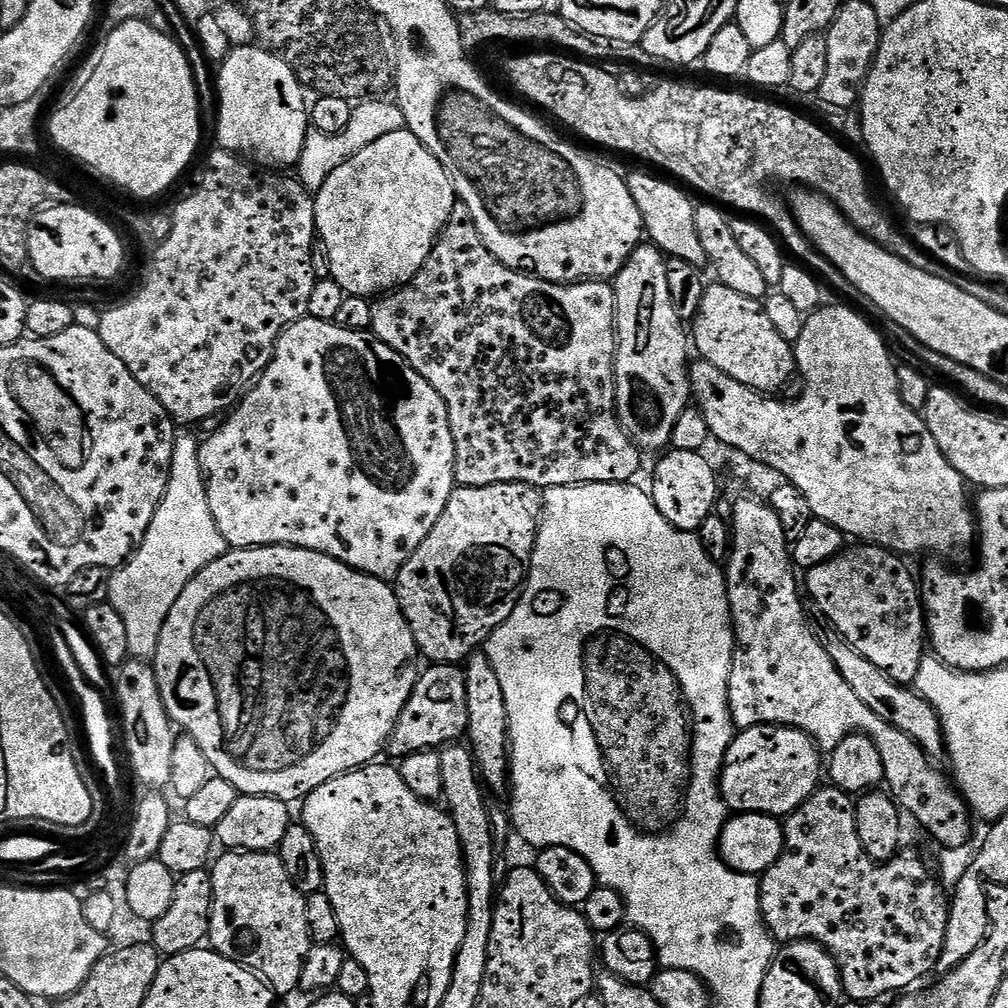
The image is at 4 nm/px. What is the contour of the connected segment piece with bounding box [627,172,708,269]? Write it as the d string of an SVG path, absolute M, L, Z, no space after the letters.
M636 172L633 176L627 177L630 194L644 219L647 239L655 244L665 257L690 262L696 268L703 269L708 264L708 258L706 250L702 248L702 241L698 238L698 226L694 224L696 213L694 200L687 196L689 193L679 183L668 178L661 178L659 175L656 176Z

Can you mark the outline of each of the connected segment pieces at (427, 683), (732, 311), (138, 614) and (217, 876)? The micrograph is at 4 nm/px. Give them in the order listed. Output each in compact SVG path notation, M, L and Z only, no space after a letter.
M432 664L416 678L416 685L398 714L392 737L386 745L387 755L399 762L411 752L439 750L446 744L455 744L468 731L468 703L463 667L454 664Z
M719 282L709 283L705 287L702 306L691 325L690 336L695 351L696 348L700 351L699 359L718 366L722 374L730 374L730 378L756 392L779 393L798 368L793 345L787 344L782 334L774 330L770 318L766 318L763 303L746 298L746 294L738 294L730 290L730 286Z
M184 430L176 437L172 469L168 475L166 494L154 514L154 522L150 522L150 530L146 530L146 538L138 545L130 559L113 571L110 578L110 594L108 603L122 614L126 622L126 642L128 643L129 657L145 662L151 661L158 650L158 638L162 634L162 626L174 606L178 602L178 594L186 590L186 586L210 562L229 551L227 542L222 538L218 526L214 522L214 514L210 514L208 501L208 486L204 482L204 471L200 468L199 439L191 436L191 431Z
M225 851L215 857L211 865L212 917L208 923L207 943L213 952L230 958L236 964L256 973L277 996L288 998L292 991L300 988L303 964L314 941L306 922L307 899L290 882L286 866L282 866L279 855L270 852Z

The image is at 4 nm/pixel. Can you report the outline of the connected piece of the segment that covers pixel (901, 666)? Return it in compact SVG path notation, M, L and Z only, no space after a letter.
M864 542L856 547L860 548L848 548L839 555L830 557L828 561L807 569L807 595L808 592L812 595L811 603L820 608L822 614L826 614L838 634L842 634L848 645L862 654L862 658L870 658L870 662L874 662L874 666L878 666L878 670L882 670L894 682L905 686L915 685L918 666L926 655L924 602L920 599L917 577L912 577L911 570L903 564L905 561L887 548L878 548L871 542Z

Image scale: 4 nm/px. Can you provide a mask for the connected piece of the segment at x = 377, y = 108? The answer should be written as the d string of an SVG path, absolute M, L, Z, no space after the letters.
M373 98L361 100L355 105L350 114L350 123L342 134L322 134L321 132L309 131L306 142L302 146L300 163L298 165L298 179L309 192L315 194L320 191L321 186L354 154L366 150L370 142L378 142L378 138L386 138L386 134L405 131L404 115L400 105L388 98Z

